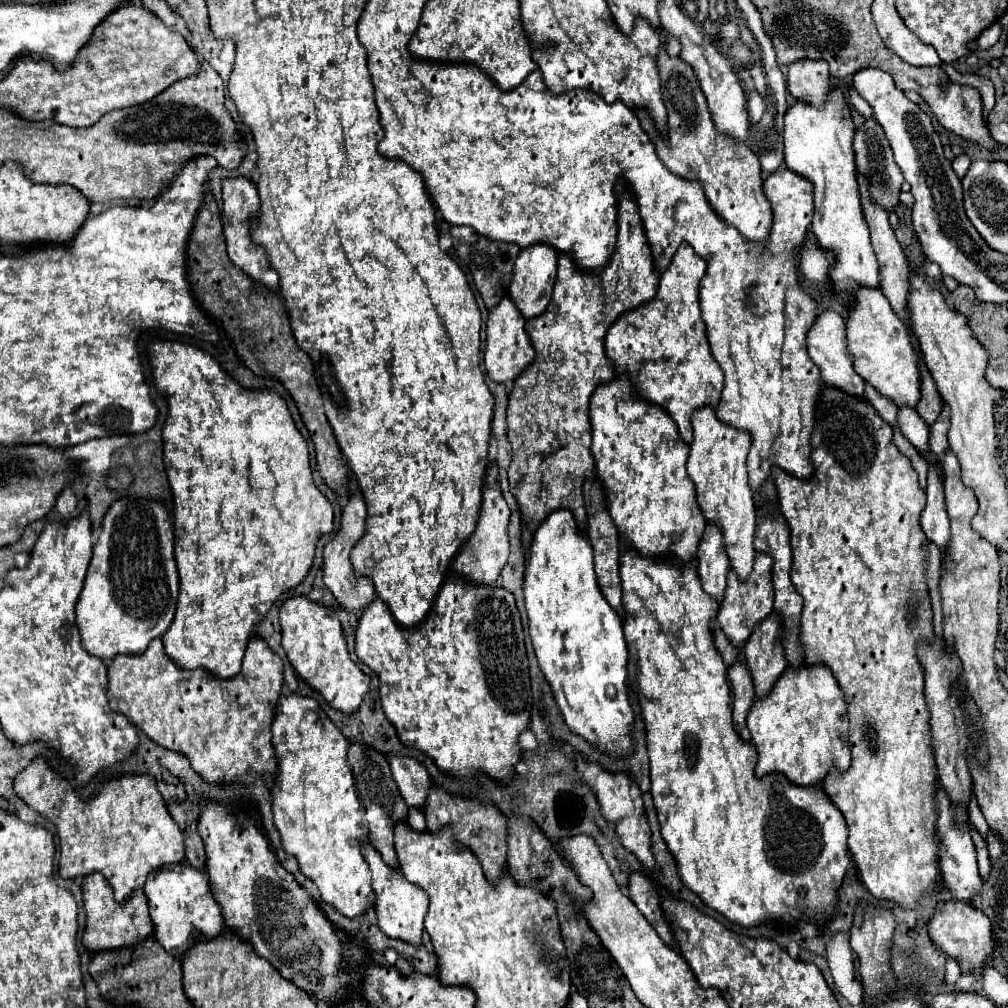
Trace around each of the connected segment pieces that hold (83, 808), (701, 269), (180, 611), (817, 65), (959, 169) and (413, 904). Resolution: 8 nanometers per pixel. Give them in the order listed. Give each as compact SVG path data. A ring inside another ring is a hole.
M38 756L14 778L14 792L50 822L54 822L60 838L60 876L76 878L96 870L112 886L116 902L124 902L134 888L142 888L152 870L184 860L180 828L176 822L172 822L172 816L164 806L164 798L160 798L160 792L156 790L156 780L148 774L128 774L118 780L102 782L94 796L84 798L72 788L70 780L66 780L56 768L50 766L50 762Z
M684 242L672 256L672 262L674 264L668 266L668 268L672 268L672 270L668 270L668 286L680 286L678 292L670 292L670 294L678 294L678 296L674 300L668 300L668 304L664 300L654 298L650 302L640 304L634 310L624 312L622 318L618 318L606 334L606 354L608 354L608 358L614 360L616 372L628 372L628 376L634 382L634 388L638 388L638 392L648 402L656 402L668 410L668 414L672 416L672 420L676 422L676 426L680 430L680 436L686 442L690 442L692 440L690 416L696 408L700 408L704 404L712 404L712 406L718 404L724 374L722 374L718 362L712 358L708 336L706 336L706 326L704 326L700 302L698 302L698 286L700 286L702 276L706 274L706 260L700 258Z
M152 340L148 342L148 364L152 368L156 390L164 396L168 404L168 418L164 420L164 426L162 426L162 440L164 440L164 466L166 466L166 474L168 474L172 498L174 498L174 558L176 558L176 566L180 574L178 606L176 606L176 614L170 628L162 636L164 648L166 648L166 654L172 660L176 660L180 668L202 666L218 678L230 678L232 674L238 674L240 670L246 642L254 634L254 624L262 620L262 616L270 610L270 606L282 592L298 586L308 574L312 566L312 558L314 558L316 540L322 534L328 534L332 530L332 520L334 520L332 506L328 498L314 484L306 440L298 432L284 398L274 388L262 388L262 390L244 388L226 370L222 370L222 366L212 354L206 354L202 348L178 341Z
M796 60L788 66L788 90L794 98L822 104L830 92L828 64L824 60Z
M962 154L962 156L958 156L958 158L952 160L952 168L954 168L954 172L956 172L958 178L964 178L968 166L970 166L970 158L966 154Z
M362 842L360 852L366 858L370 872L372 872L372 890L376 896L374 910L378 916L378 928L390 938L398 938L398 940L418 946L422 930L424 930L424 914L428 908L428 894L420 886L408 882L404 878L404 874L400 874L398 868L392 868L386 862L382 862L382 856L378 854L378 850L374 846L370 846L370 842Z

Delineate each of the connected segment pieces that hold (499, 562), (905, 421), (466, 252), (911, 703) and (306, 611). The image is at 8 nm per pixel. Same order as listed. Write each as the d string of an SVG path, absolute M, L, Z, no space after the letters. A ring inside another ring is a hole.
M500 484L484 486L482 488L482 508L478 516L478 524L474 534L464 542L460 548L460 554L456 554L452 570L470 582L476 584L494 584L502 566L508 560L510 554L510 540L508 540L508 522L510 522L510 508L500 492Z
M898 406L898 428L902 436L922 454L930 454L928 438L930 438L930 426L924 426L924 420L912 406Z
M452 226L450 234L458 242L456 252L464 260L464 264L468 266L468 270L472 274L472 280L474 280L474 286L480 292L484 304L488 308L494 308L500 302L500 298L504 298L504 294L508 294L508 286L510 286L510 280L512 280L512 268L514 268L518 252L520 252L520 246L508 244L508 250L506 250L502 244L498 244L498 242L486 238L486 236L476 234L468 226Z
M824 386L820 392L820 400L816 404L814 412L814 432L810 438L812 444L812 476L810 478L796 478L792 474L786 474L784 470L772 468L772 480L778 490L780 510L790 526L790 546L792 546L792 570L790 578L796 588L796 592L804 598L804 610L802 610L802 636L804 642L804 654L808 662L822 660L838 680L844 700L848 706L848 718L850 718L850 750L852 750L852 764L844 772L836 772L834 768L824 780L824 788L836 808L844 814L848 824L848 848L852 852L852 860L858 868L858 874L864 882L864 886L874 894L878 900L894 900L902 904L904 908L912 908L926 890L934 886L934 882L940 876L938 866L938 842L936 842L936 808L934 808L934 788L936 788L936 762L934 762L934 750L930 744L930 724L928 724L928 708L924 702L924 672L916 658L916 644L920 640L932 638L932 608L928 600L928 584L924 578L924 552L922 546L926 544L924 532L920 528L920 512L924 510L926 494L918 486L916 470L910 466L910 460L896 448L894 442L894 430L892 426L882 420L882 416L874 410L870 402L864 402L862 396L852 396L840 388ZM920 602L916 608L916 620L908 624L908 604Z
M292 596L280 608L280 626L282 648L294 670L316 688L330 706L336 706L346 714L354 712L370 688L370 678L348 656L338 612L332 606L310 600L308 596Z

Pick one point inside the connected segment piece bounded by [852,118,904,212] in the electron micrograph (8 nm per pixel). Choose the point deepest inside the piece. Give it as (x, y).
(874, 159)

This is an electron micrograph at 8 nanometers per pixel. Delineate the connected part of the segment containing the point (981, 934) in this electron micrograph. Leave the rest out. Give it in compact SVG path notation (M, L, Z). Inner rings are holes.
M942 900L934 906L934 916L928 922L928 934L936 946L942 948L942 952L950 958L956 958L960 962L962 972L976 970L976 976L980 976L984 960L992 954L992 932L990 932L990 920L972 904L960 902L960 900Z

